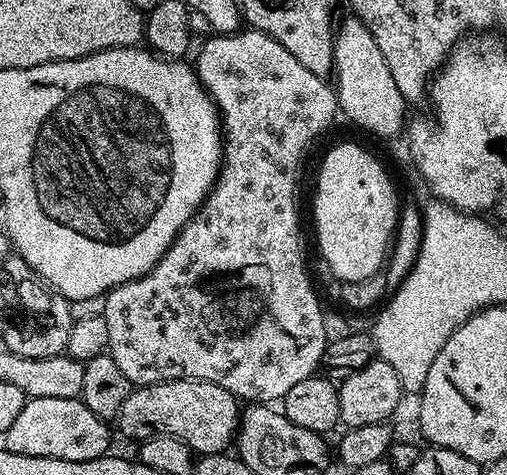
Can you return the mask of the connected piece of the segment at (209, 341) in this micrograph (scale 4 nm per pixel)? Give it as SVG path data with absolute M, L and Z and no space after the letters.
M241 29L232 32L231 35L222 35L219 33L211 36L213 39L208 39L200 47L200 52L196 55L196 63L194 62L194 70L200 78L200 84L208 90L208 96L216 103L216 110L220 112L220 122L222 124L222 142L224 145L224 157L220 164L220 173L216 177L216 183L212 186L212 190L204 198L204 204L200 206L194 214L192 220L188 222L183 229L176 235L176 240L170 245L170 249L166 254L159 259L154 265L154 269L150 269L147 275L130 280L129 283L123 283L112 288L106 295L106 309L103 317L106 321L106 329L110 332L110 341L108 342L107 354L111 355L112 359L117 363L118 369L122 369L122 373L126 373L128 380L136 387L145 387L151 383L160 383L162 381L174 381L175 379L197 379L203 383L213 383L214 385L222 385L222 389L226 389L231 395L235 395L237 400L247 401L252 405L272 405L283 400L286 393L290 393L290 389L294 389L294 385L298 385L298 381L306 381L313 378L317 374L316 366L321 366L324 358L324 349L330 342L330 334L328 335L328 327L324 324L324 311L320 308L320 299L316 296L317 288L314 286L313 276L310 274L309 264L304 264L304 247L300 244L300 215L296 212L296 178L300 175L300 158L304 155L304 150L327 129L332 123L332 118L338 115L338 104L336 102L336 93L333 84L329 82L323 75L315 75L310 73L310 69L306 69L306 65L302 65L302 61L298 61L288 50L286 45L282 45L278 41L274 41L274 37L270 37L264 31L254 31L251 29Z

